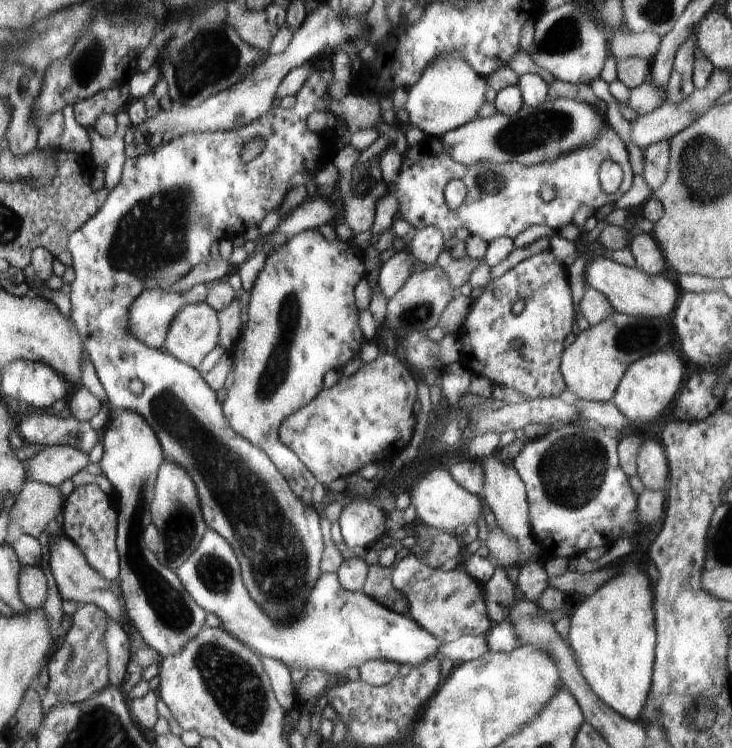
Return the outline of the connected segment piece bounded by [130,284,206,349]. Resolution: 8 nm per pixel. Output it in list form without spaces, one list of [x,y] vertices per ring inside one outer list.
[[[196,285],[185,293],[167,289],[150,289],[144,291],[135,301],[130,310],[131,332],[142,342],[159,349],[165,349],[174,321],[181,312],[190,305],[202,304],[206,300],[206,286]]]

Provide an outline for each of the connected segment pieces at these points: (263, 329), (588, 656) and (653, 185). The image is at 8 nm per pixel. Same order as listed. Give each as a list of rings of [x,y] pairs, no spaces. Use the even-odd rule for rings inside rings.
[[[316,229],[299,232],[285,246],[267,255],[264,268],[250,289],[246,332],[240,334],[230,351],[233,370],[227,386],[228,398],[223,402],[225,419],[234,429],[234,434],[245,437],[272,458],[293,487],[293,492],[306,504],[311,503],[310,492],[317,477],[306,468],[297,453],[280,439],[281,424],[317,398],[322,390],[322,376],[328,370],[342,370],[342,366],[360,354],[364,334],[358,326],[354,286],[364,272],[364,256],[356,246],[352,246],[352,242],[342,242],[338,238],[329,241]]]
[[[626,563],[626,566],[618,568],[618,574],[612,576],[606,582],[604,582],[592,595],[578,606],[576,612],[574,612],[571,619],[571,626],[569,631],[569,646],[576,656],[578,656],[578,664],[580,664],[580,670],[582,670],[582,676],[586,679],[586,682],[590,685],[590,688],[594,691],[594,694],[601,698],[610,708],[613,708],[617,713],[620,713],[623,717],[628,720],[636,721],[639,720],[643,714],[645,704],[648,702],[649,692],[652,686],[652,664],[654,662],[654,648],[656,646],[656,631],[654,630],[654,613],[652,610],[652,592],[650,592],[650,580],[648,580],[648,575],[644,574],[643,570],[636,563]]]
[[[669,140],[646,147],[644,178],[652,192],[665,183],[669,167]]]

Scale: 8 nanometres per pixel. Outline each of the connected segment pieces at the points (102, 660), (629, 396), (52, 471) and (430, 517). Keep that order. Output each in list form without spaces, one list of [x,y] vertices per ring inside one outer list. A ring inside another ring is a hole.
[[[84,604],[79,607],[72,618],[72,624],[68,626],[65,643],[53,654],[47,666],[50,683],[43,697],[46,715],[61,703],[87,701],[110,686],[110,654],[106,646],[110,616],[107,610],[97,604]]]
[[[672,350],[655,352],[630,363],[612,401],[629,421],[650,422],[672,404],[672,400],[680,392],[682,380],[684,364],[680,360],[680,355]]]
[[[72,445],[49,446],[28,460],[28,480],[59,487],[90,463],[90,453],[84,449]]]
[[[430,468],[410,490],[411,505],[416,507],[416,519],[422,524],[446,533],[453,533],[458,526],[477,525],[484,518],[482,499],[469,493],[453,475],[442,468]]]

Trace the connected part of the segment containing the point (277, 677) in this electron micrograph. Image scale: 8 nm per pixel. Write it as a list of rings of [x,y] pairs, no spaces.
[[[261,657],[261,661],[282,708],[286,711],[292,711],[295,713],[297,701],[296,688],[293,683],[290,668],[288,668],[283,662],[271,659],[270,657]]]

